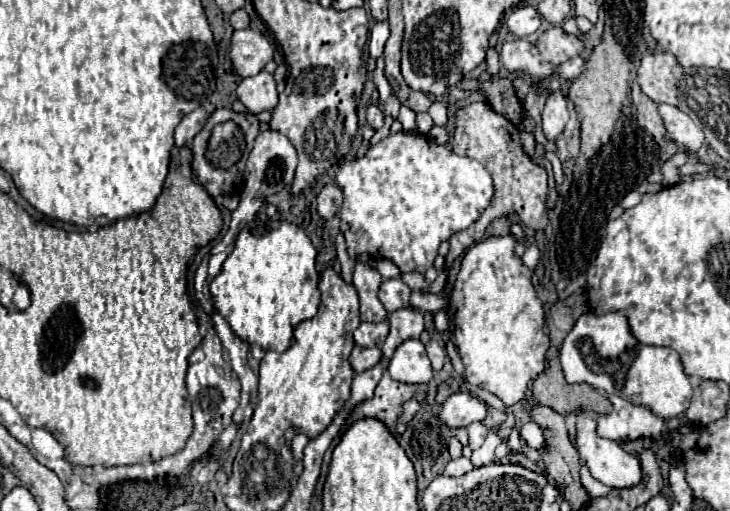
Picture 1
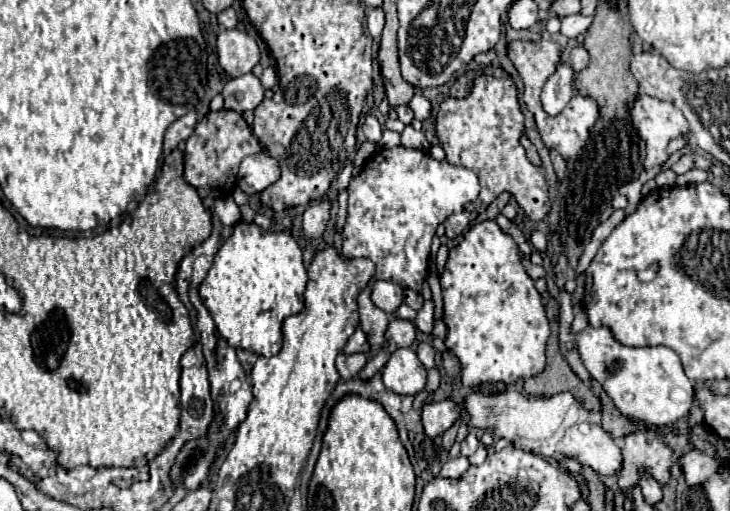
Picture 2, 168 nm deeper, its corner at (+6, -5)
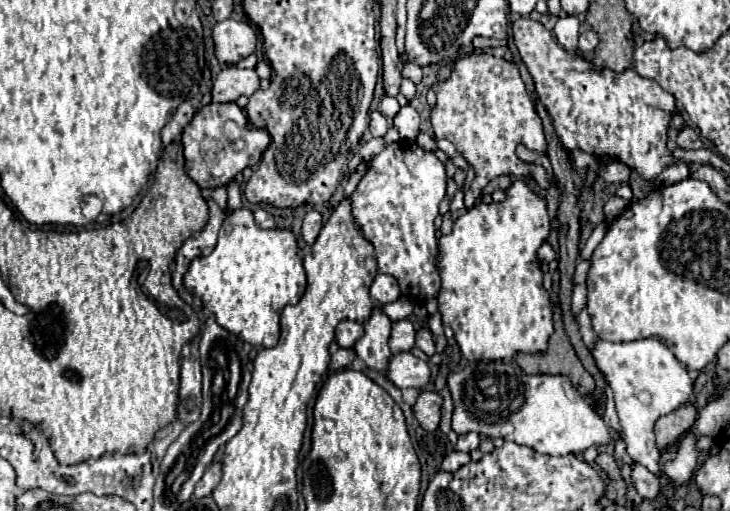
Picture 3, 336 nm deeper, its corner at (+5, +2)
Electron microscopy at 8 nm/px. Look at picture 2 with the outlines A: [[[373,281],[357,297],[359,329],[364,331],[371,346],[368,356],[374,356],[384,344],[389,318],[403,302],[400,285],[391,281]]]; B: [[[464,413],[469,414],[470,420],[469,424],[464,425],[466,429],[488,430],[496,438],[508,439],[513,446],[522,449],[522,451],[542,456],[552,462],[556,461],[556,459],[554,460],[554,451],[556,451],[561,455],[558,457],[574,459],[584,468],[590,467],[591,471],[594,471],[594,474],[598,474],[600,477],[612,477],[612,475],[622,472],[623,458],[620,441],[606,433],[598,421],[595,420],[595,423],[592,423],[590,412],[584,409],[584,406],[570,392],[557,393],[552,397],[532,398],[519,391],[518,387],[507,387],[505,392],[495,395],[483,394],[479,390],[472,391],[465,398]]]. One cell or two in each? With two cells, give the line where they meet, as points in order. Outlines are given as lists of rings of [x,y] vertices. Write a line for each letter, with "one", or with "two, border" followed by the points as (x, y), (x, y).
A: two, border (370, 287), (371, 300), (389, 317)
B: one

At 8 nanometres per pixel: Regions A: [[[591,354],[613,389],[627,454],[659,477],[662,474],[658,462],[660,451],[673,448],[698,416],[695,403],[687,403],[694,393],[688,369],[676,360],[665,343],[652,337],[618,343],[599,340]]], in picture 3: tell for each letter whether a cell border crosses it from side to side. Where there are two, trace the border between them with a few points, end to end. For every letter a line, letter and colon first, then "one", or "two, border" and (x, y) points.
A: two, border (686, 403), (682, 403), (675, 409), (663, 414), (654, 423), (655, 442), (660, 450)

